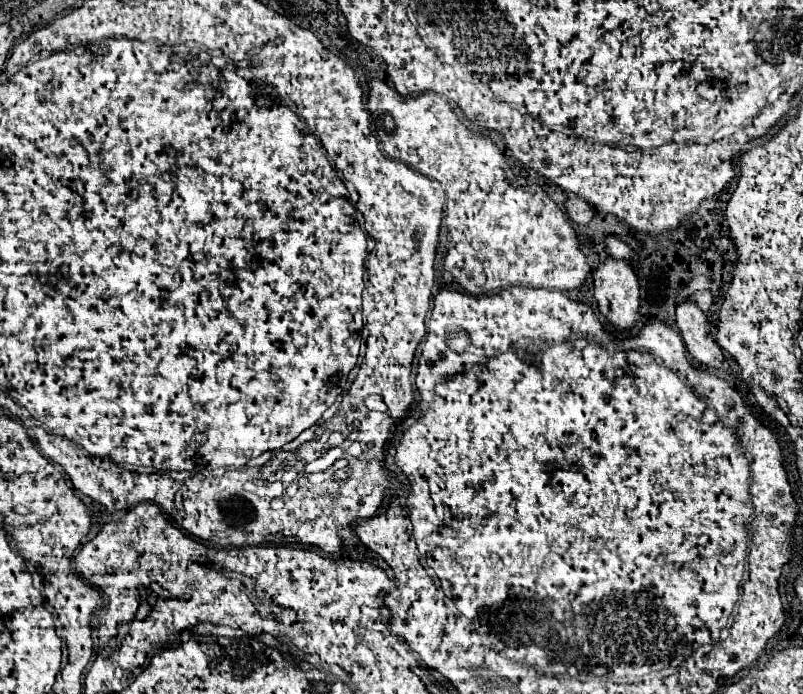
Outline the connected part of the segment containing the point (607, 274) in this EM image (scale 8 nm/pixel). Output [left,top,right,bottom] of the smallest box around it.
[594,259,640,329]

